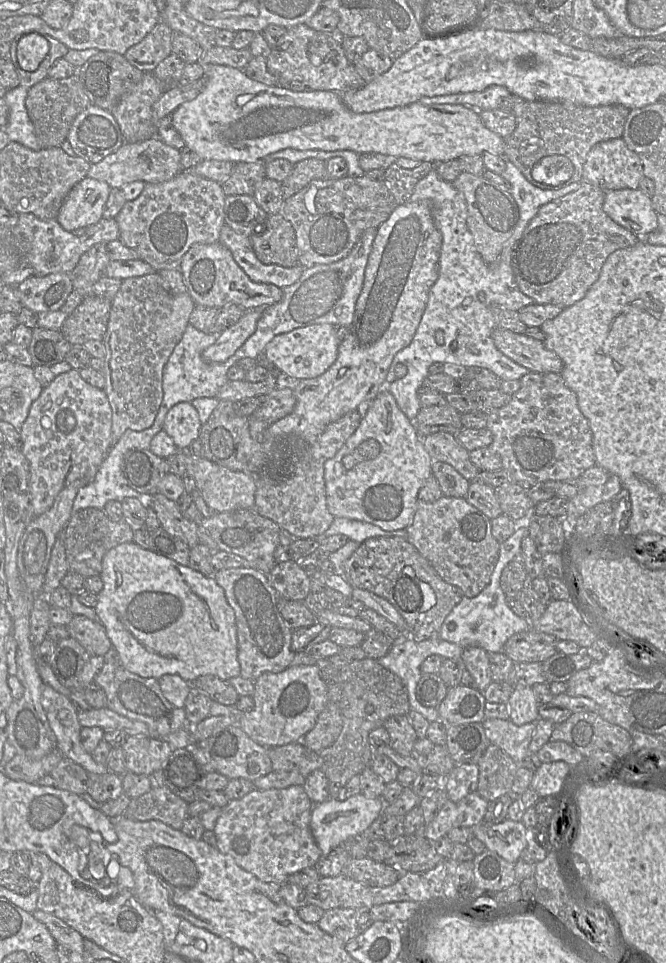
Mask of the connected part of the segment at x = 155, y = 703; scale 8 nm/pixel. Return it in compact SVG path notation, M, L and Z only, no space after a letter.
M113 646L103 657L104 665L96 675L94 684L104 690L109 709L129 719L145 723L152 738L162 739L188 725L184 708L177 708L167 701L158 679L142 678L127 671Z

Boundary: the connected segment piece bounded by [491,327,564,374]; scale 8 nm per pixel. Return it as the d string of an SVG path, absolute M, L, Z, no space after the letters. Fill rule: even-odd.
M495 328L492 332L492 339L497 349L517 364L535 373L556 373L561 374L563 361L553 351L547 349L542 341L529 337L525 334L518 334L510 330Z

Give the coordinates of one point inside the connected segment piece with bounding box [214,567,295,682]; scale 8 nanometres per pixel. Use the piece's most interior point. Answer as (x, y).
(264, 639)

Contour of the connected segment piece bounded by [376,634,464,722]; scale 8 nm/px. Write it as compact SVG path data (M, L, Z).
M403 634L401 640L393 642L391 649L384 657L376 660L378 660L383 667L396 674L402 680L402 683L407 688L410 710L420 713L429 722L434 722L442 721L437 708L425 707L416 699L416 687L422 676L421 664L430 655L439 655L443 659L451 659L452 661L460 662L463 650L464 648L462 646L442 640L439 637L430 637L423 641L415 641Z

